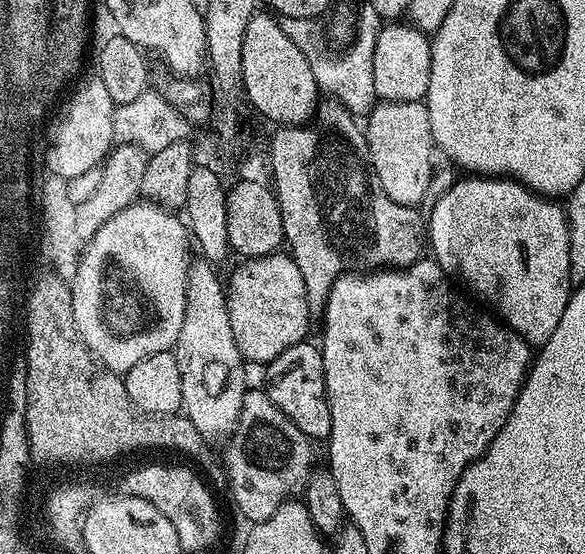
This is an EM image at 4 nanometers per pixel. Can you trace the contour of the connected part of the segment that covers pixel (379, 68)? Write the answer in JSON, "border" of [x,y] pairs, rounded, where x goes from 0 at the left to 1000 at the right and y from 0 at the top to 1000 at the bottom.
{"border":[[[667,38],[643,67],[643,96],[636,96],[636,141],[643,144],[646,179],[662,186],[726,181],[732,146],[738,139],[737,65],[694,38]]]}

